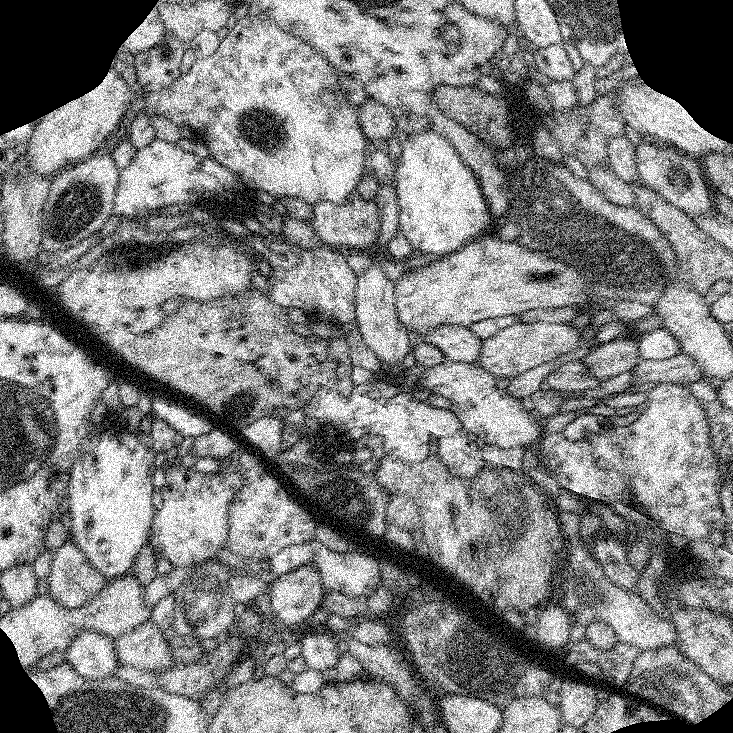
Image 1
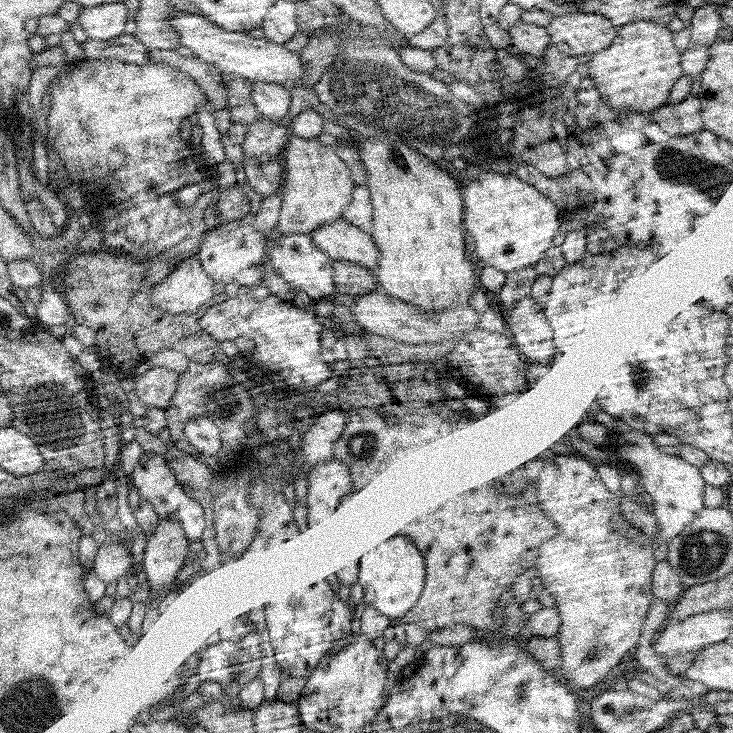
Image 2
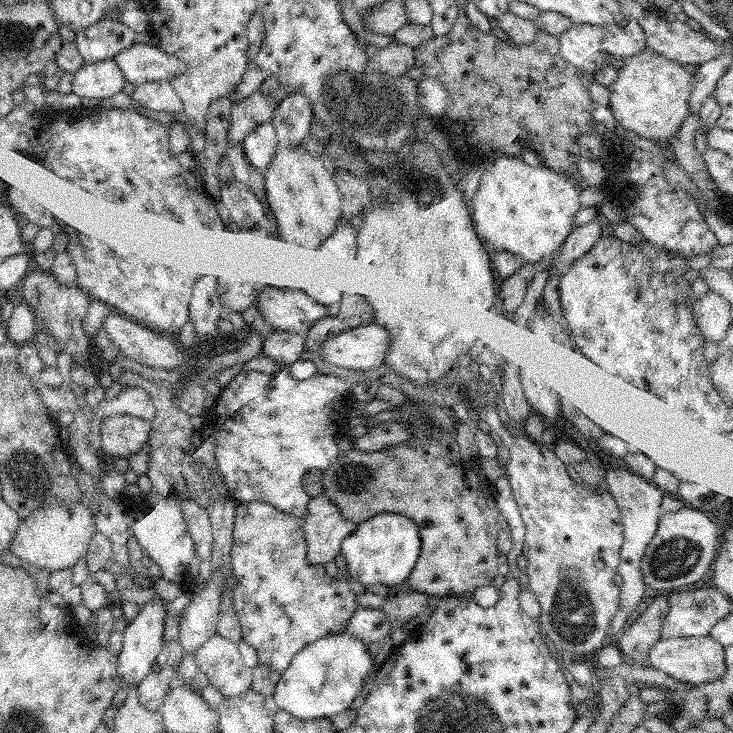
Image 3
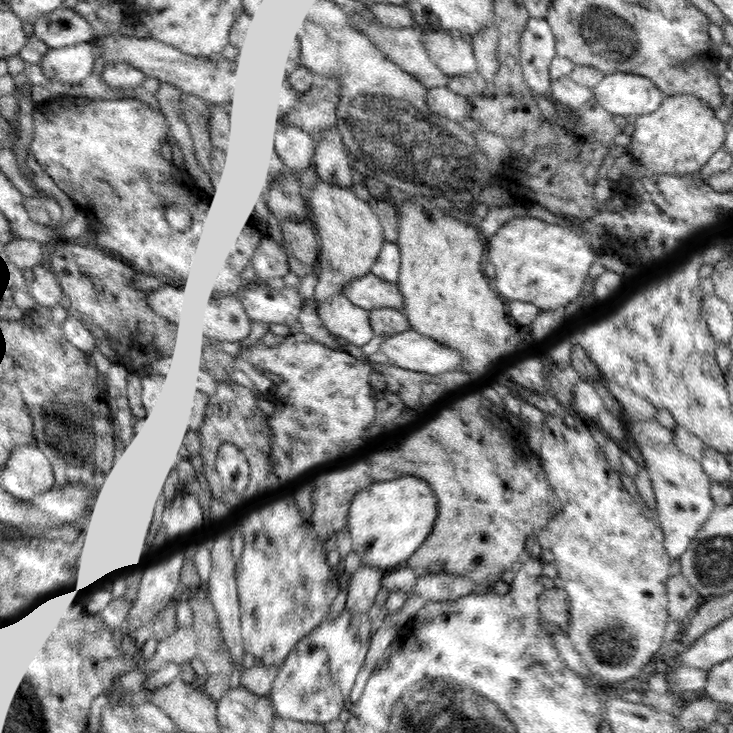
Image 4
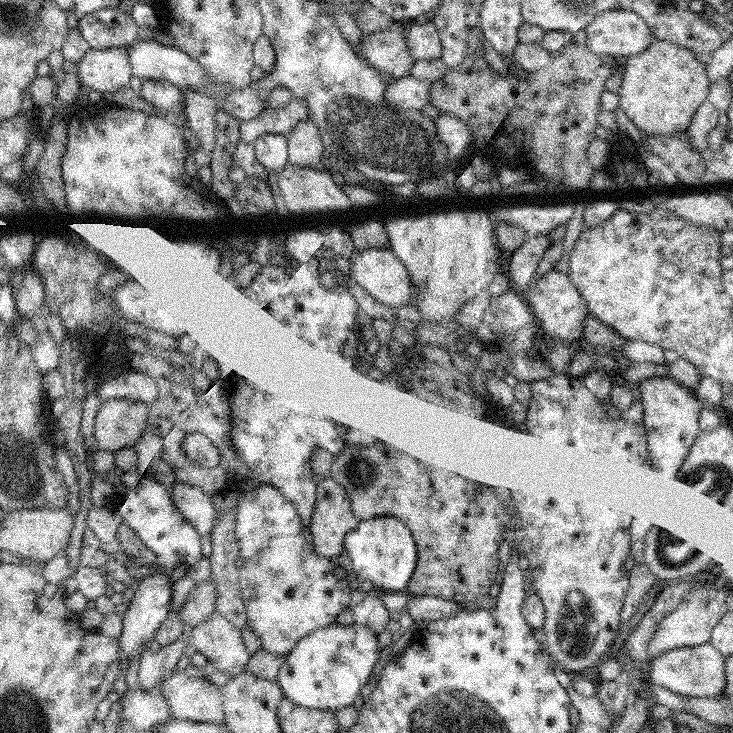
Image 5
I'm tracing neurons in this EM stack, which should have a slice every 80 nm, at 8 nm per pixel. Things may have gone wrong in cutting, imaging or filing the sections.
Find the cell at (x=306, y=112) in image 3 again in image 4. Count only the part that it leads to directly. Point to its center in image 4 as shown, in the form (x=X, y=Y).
(x=333, y=164)

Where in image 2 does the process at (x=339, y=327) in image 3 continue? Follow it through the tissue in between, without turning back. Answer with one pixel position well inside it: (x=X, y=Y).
(x=353, y=279)

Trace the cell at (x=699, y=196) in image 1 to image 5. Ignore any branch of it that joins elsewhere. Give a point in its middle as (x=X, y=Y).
(x=424, y=42)

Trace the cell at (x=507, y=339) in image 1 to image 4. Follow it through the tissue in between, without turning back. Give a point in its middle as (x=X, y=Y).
(x=351, y=238)

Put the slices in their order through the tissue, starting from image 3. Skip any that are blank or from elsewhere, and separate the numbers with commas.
3, 5, 4, 2, 1

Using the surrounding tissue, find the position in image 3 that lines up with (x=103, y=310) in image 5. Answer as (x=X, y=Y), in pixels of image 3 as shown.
(x=98, y=338)

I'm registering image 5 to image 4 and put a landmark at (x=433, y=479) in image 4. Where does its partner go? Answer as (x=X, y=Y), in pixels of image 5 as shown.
(x=408, y=521)

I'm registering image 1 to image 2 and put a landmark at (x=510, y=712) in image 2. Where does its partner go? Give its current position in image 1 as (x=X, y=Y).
(x=7, y=359)

